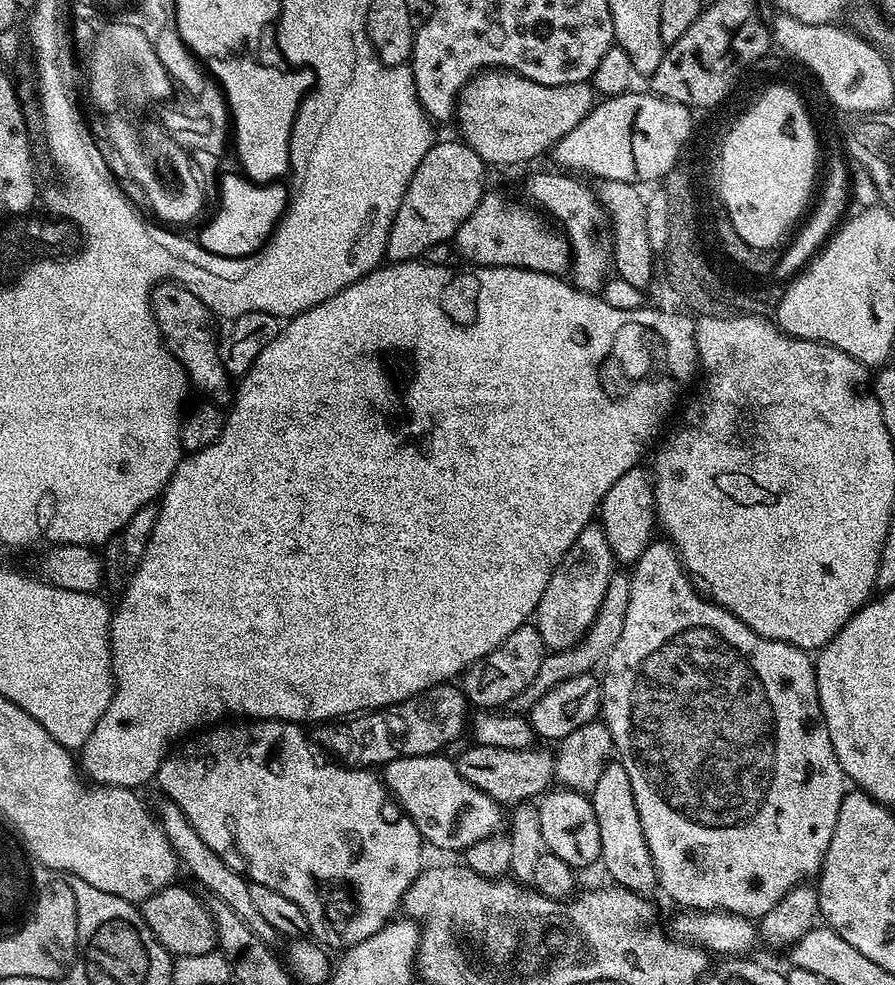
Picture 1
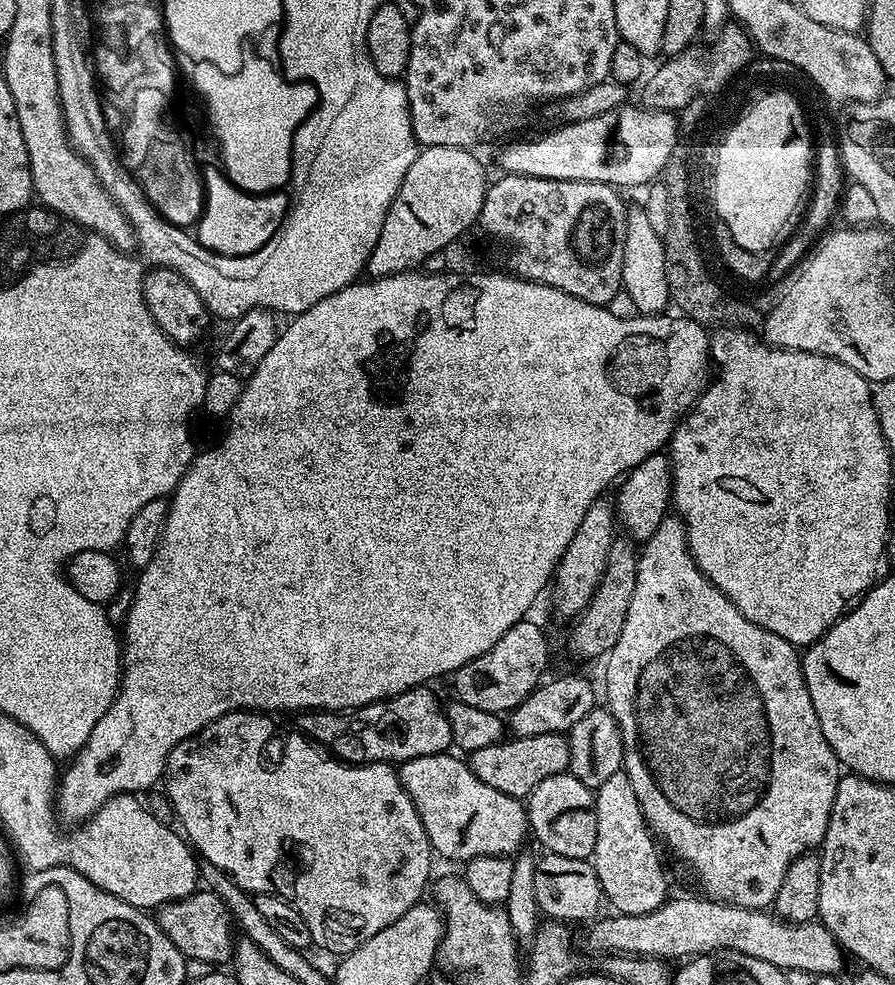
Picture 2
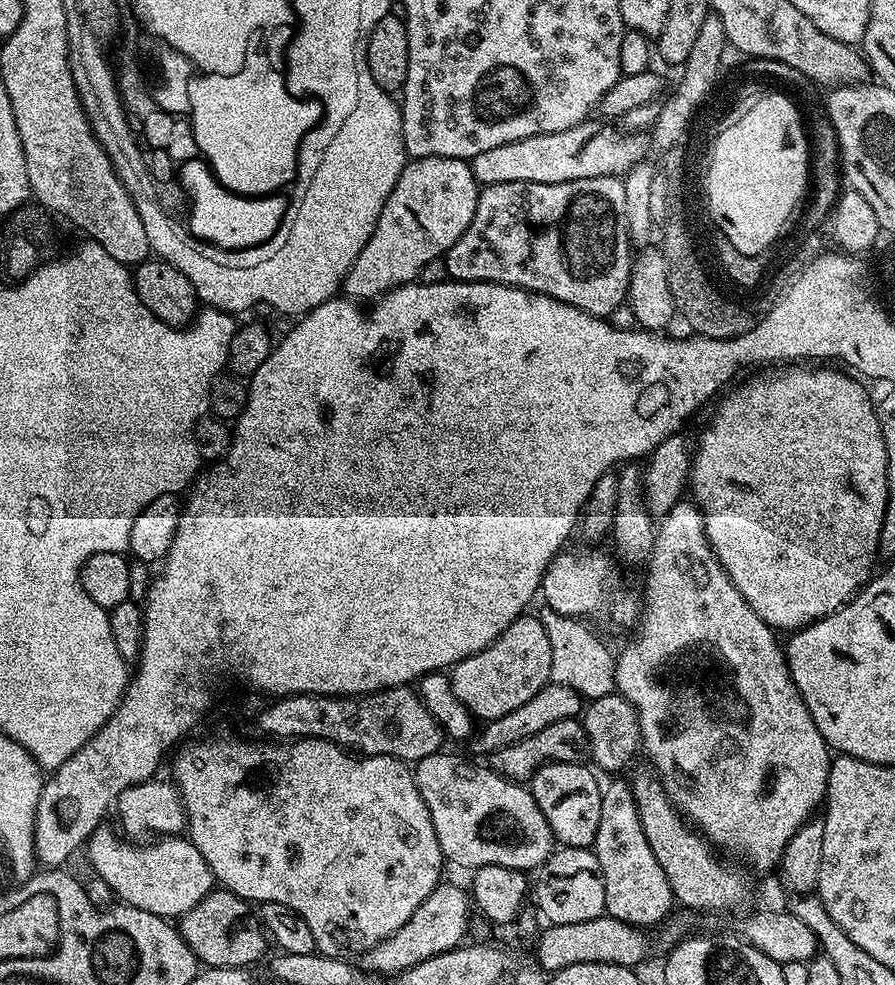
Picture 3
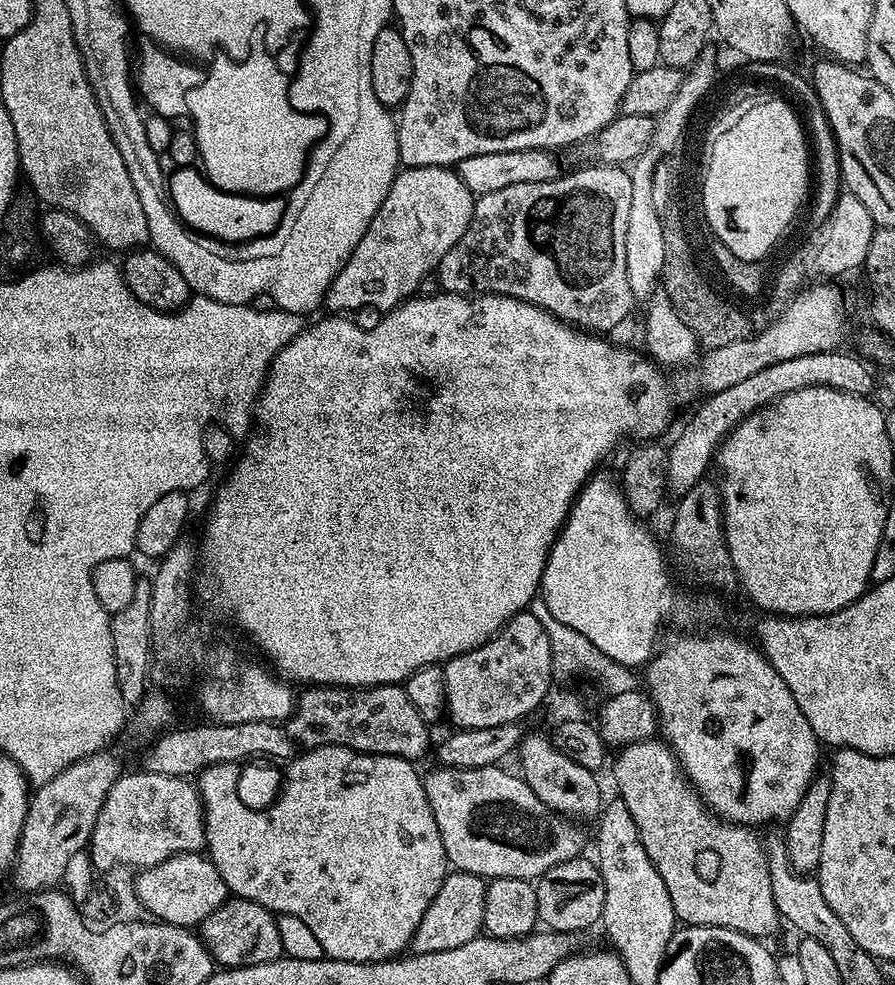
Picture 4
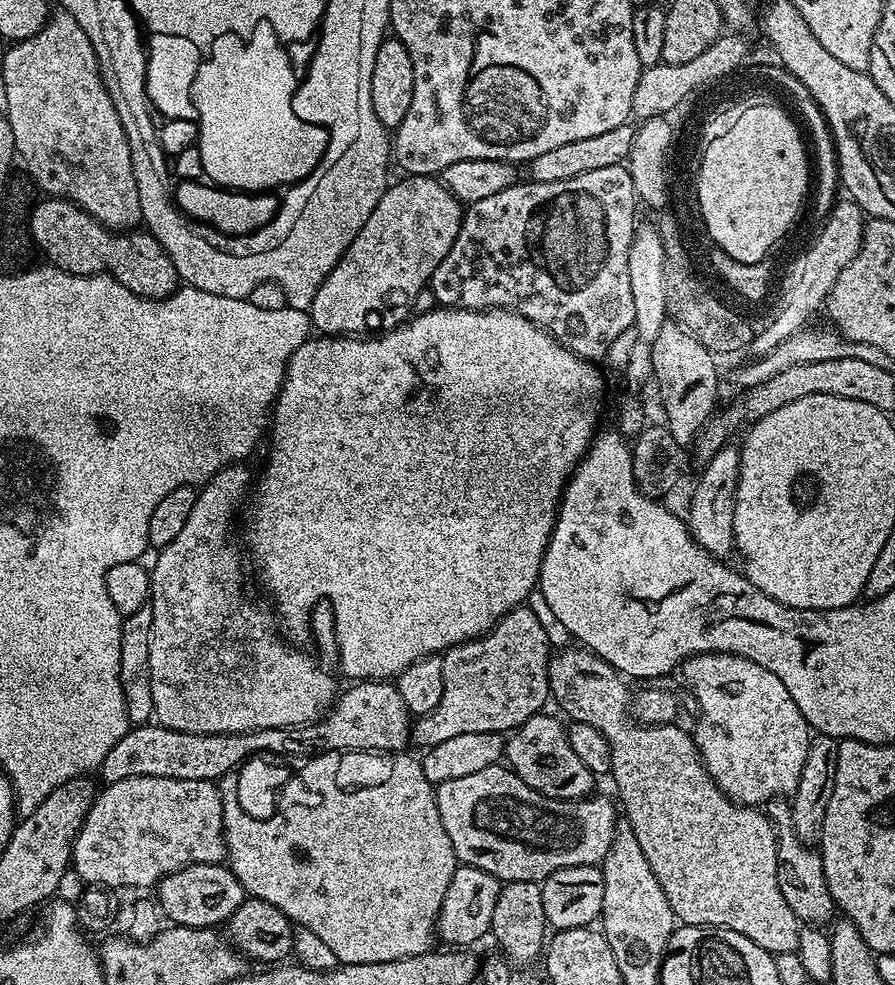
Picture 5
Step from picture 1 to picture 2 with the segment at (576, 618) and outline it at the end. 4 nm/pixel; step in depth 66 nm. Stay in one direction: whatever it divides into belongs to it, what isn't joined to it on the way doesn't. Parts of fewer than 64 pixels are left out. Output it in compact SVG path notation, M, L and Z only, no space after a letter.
M606 496L600 497L591 504L590 509L587 510L586 515L582 518L582 523L578 526L574 536L567 546L566 553L560 559L559 566L556 567L554 573L554 588L556 584L556 602L558 604L559 612L566 616L577 615L583 611L585 605L592 600L593 594L596 592L597 584L601 580L606 566L606 558L609 557L609 548L616 537L616 519L615 507L613 501Z

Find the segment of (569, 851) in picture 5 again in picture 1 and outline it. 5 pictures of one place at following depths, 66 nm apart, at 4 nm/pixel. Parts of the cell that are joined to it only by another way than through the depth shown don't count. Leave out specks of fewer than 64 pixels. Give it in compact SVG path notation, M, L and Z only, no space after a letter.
M447 755L403 756L383 765L382 779L385 788L401 804L403 815L418 826L418 834L425 845L441 848L444 852L463 853L465 848L482 842L482 838L499 833L502 806L482 794L456 769L455 759Z

